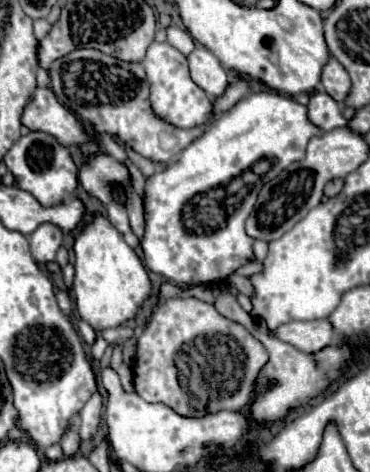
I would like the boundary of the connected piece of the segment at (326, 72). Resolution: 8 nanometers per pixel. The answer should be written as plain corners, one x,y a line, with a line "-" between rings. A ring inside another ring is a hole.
330,57
326,61
326,65
322,67
322,79
320,79
320,83
322,83
322,89
328,95
332,95
338,103
344,101
344,97
348,95
350,85
352,85
350,77
346,75
346,69
334,57

